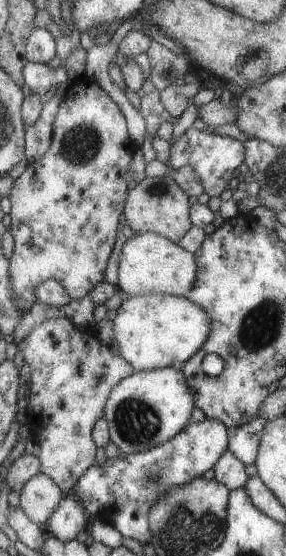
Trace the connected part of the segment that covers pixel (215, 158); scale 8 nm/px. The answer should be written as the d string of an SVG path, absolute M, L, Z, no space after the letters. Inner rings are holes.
M204 125L199 128L189 127L175 142L169 144L169 162L166 166L178 169L181 166L190 166L190 170L199 178L203 192L210 196L219 196L227 188L230 178L237 169L243 170L245 147L240 141L228 136L208 134Z

